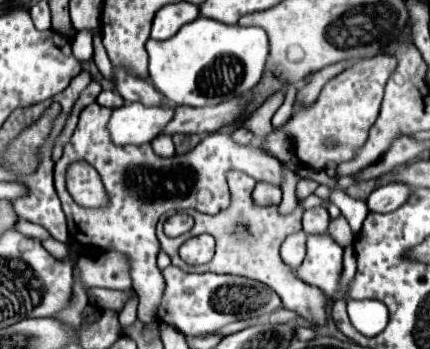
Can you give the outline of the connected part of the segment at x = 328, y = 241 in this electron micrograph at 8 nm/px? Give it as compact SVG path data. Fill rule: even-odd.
M308 234L306 258L296 274L312 286L318 286L326 296L334 296L342 272L342 246L328 234Z

